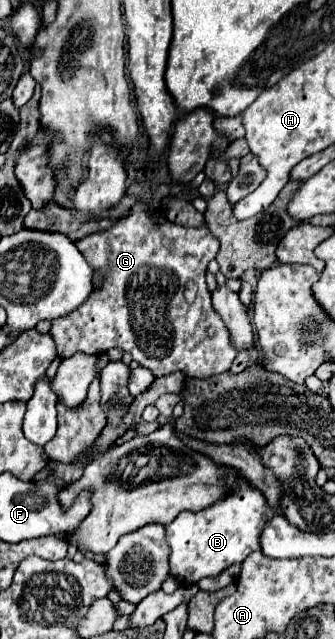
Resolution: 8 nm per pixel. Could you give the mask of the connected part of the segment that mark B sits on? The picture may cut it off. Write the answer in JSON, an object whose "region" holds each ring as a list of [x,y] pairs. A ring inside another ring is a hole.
{"region":[[[237,476],[237,482],[231,482],[237,486],[231,486],[231,494],[223,498],[221,502],[213,504],[211,508],[205,508],[201,512],[181,512],[171,524],[167,524],[167,542],[171,546],[171,574],[183,584],[183,580],[189,584],[199,582],[205,576],[217,576],[231,564],[243,562],[251,552],[259,550],[259,534],[263,524],[275,516],[275,512],[267,506],[265,496],[255,490],[247,480]]]}

